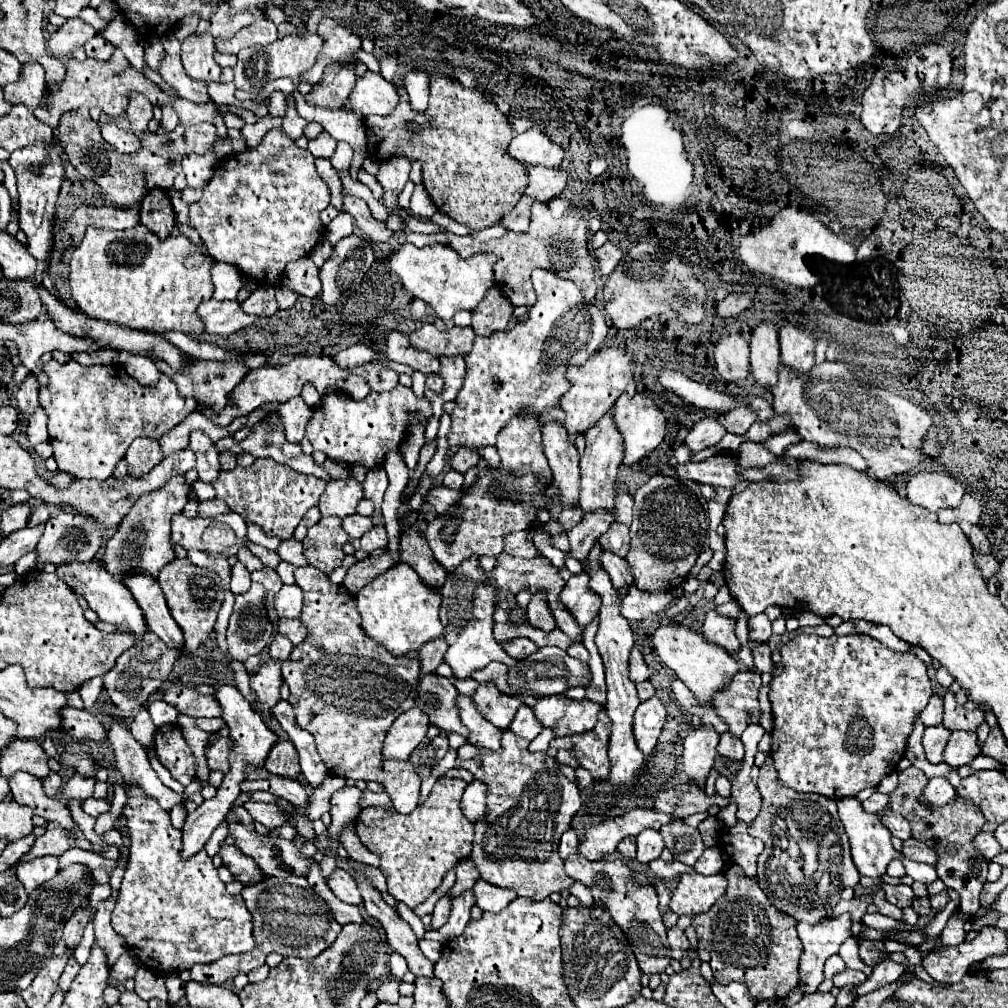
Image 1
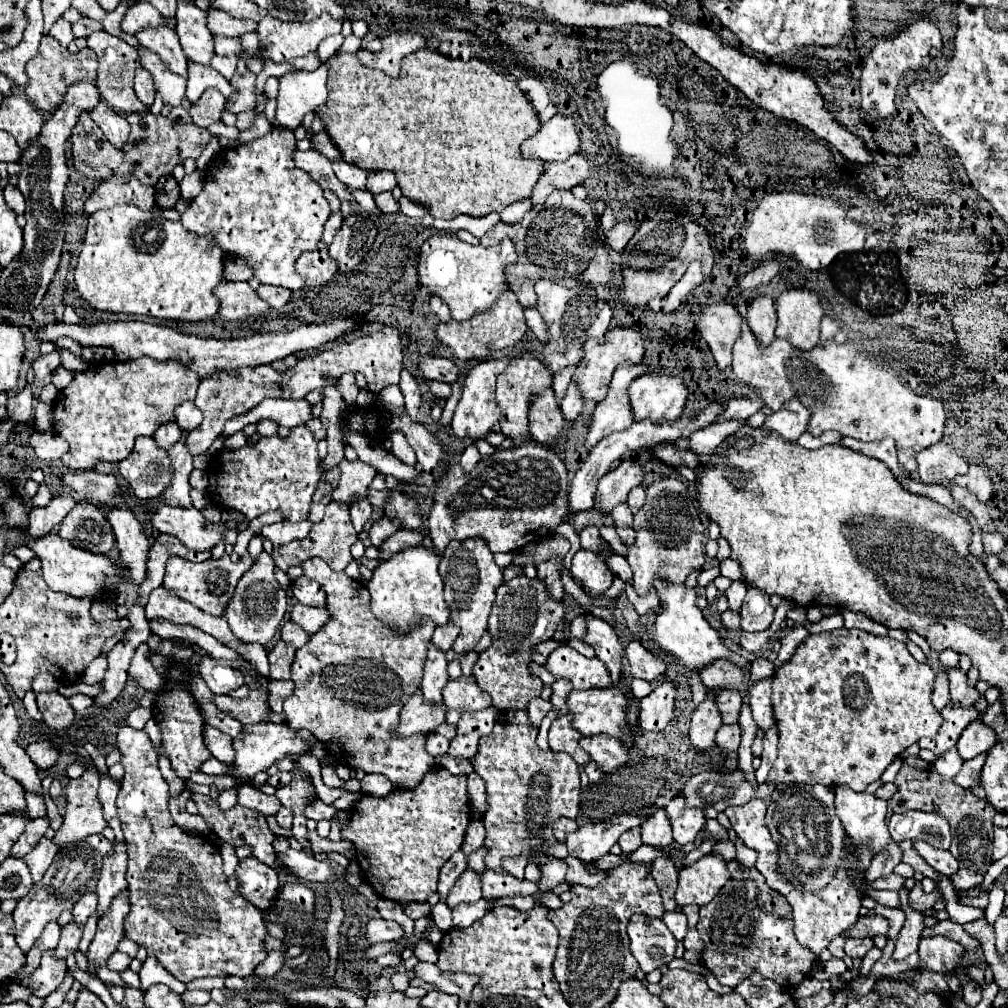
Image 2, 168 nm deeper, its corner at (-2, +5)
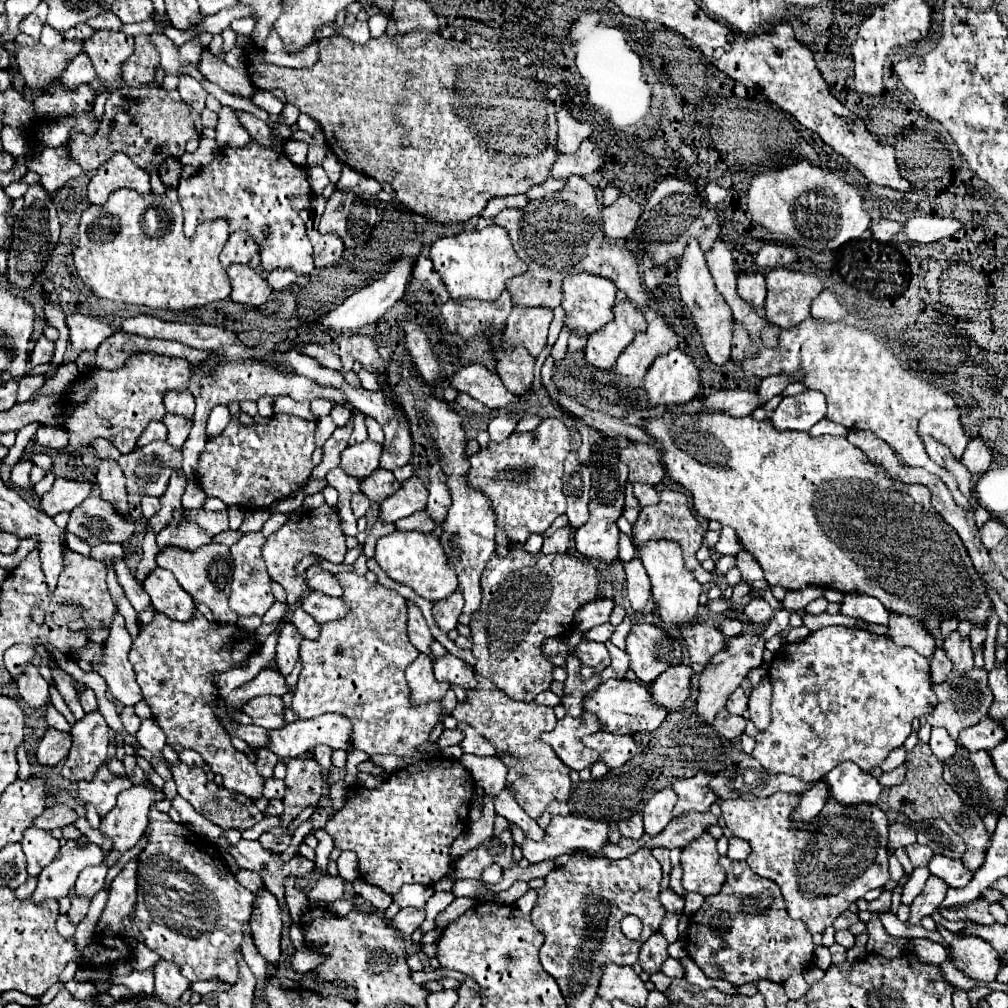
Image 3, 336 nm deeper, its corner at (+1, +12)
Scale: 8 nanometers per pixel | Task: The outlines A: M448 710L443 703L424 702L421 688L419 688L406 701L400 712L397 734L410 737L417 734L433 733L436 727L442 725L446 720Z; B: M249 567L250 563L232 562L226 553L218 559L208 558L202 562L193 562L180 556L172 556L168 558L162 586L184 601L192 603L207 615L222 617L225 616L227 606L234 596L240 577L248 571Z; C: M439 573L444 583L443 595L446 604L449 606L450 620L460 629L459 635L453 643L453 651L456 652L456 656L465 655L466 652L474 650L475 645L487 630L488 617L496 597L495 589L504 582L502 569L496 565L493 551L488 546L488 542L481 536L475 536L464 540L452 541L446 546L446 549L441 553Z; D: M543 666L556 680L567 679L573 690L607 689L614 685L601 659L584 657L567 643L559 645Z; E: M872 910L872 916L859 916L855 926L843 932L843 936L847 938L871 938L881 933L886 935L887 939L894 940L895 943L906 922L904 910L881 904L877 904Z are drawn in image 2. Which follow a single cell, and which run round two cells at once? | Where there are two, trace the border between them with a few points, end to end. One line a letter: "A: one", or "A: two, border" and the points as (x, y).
A: one
B: one
C: one
D: one
E: two, border (873, 914), (881, 915), (887, 921), (887, 935)

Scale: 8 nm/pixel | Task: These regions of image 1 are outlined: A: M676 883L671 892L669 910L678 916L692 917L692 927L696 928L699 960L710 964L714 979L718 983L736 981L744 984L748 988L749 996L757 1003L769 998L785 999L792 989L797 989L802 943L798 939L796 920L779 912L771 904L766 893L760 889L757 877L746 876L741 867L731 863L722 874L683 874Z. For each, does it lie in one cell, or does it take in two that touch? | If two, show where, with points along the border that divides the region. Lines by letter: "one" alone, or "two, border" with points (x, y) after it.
A: two, border (723, 872), (726, 880), (725, 892), (706, 911), (697, 913), (692, 917)

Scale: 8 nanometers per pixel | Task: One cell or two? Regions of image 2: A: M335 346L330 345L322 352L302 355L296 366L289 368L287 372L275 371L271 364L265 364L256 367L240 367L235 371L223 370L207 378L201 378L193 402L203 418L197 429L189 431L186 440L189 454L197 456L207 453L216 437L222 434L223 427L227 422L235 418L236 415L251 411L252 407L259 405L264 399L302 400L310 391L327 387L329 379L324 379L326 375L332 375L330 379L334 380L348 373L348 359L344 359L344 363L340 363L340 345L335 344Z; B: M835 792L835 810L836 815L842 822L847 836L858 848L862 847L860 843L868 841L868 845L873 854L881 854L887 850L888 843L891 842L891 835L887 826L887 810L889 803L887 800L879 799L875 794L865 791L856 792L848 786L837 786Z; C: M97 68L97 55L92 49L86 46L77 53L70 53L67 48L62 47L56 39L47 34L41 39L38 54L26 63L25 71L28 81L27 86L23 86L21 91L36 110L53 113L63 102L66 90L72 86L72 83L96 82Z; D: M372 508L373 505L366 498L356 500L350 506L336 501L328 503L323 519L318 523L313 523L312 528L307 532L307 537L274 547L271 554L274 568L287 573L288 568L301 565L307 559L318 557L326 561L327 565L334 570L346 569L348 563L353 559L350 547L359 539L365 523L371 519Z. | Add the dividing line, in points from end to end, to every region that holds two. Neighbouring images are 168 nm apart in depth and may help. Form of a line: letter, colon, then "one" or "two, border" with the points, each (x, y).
A: one
B: one
C: one
D: two, border (349, 506), (348, 512), (352, 526), (359, 533)

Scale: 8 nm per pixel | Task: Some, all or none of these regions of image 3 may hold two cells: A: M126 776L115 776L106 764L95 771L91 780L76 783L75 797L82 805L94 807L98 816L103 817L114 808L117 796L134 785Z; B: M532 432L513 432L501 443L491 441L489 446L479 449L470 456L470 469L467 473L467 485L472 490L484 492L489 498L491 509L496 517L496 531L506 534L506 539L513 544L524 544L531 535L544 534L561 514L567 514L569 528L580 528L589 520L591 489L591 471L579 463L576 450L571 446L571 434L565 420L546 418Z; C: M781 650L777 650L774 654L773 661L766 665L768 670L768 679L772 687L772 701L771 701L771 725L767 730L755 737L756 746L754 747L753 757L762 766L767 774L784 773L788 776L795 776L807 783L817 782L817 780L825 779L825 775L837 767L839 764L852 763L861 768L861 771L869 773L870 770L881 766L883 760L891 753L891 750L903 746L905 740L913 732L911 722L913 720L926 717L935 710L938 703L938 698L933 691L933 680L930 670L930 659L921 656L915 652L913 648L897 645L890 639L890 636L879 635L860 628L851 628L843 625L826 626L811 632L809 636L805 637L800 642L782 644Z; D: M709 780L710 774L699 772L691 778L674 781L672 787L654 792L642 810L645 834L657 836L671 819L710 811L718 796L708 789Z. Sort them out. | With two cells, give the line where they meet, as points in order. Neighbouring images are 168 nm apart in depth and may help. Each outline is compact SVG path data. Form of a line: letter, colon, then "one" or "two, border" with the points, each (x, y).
A: one
B: two, border (573, 449), (565, 456), (561, 479), (566, 499), (566, 512)
C: one
D: two, border (672, 786), (677, 798), (671, 810), (673, 818)

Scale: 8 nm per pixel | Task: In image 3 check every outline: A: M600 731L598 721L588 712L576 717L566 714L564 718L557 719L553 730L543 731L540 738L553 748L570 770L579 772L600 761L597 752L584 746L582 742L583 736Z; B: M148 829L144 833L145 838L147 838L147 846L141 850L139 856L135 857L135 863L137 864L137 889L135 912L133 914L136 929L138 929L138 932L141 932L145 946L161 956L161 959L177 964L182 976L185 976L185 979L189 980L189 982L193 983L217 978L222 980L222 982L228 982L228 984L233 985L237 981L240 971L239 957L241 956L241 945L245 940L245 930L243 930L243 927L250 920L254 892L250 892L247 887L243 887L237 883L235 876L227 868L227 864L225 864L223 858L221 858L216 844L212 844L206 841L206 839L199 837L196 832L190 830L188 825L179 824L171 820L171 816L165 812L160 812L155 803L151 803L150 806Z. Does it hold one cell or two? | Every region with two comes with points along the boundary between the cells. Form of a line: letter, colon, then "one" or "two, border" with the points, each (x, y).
A: one
B: one

